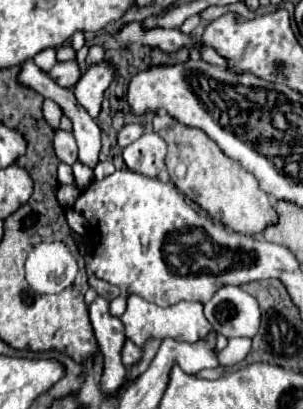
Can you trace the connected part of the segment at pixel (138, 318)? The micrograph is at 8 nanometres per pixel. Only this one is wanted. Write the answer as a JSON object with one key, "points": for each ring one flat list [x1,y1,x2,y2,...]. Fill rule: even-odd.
{"points":[[129,295,127,297,127,309,121,315,121,323,125,325,125,335,135,343,135,345,143,345,149,337,173,337,179,341,187,341,187,343,195,343,195,339,207,335,211,331,211,325,207,323,205,315,203,315,203,305,201,303,189,303,189,301,181,301,177,305,171,307,159,307,155,303,145,301,139,295]]}

